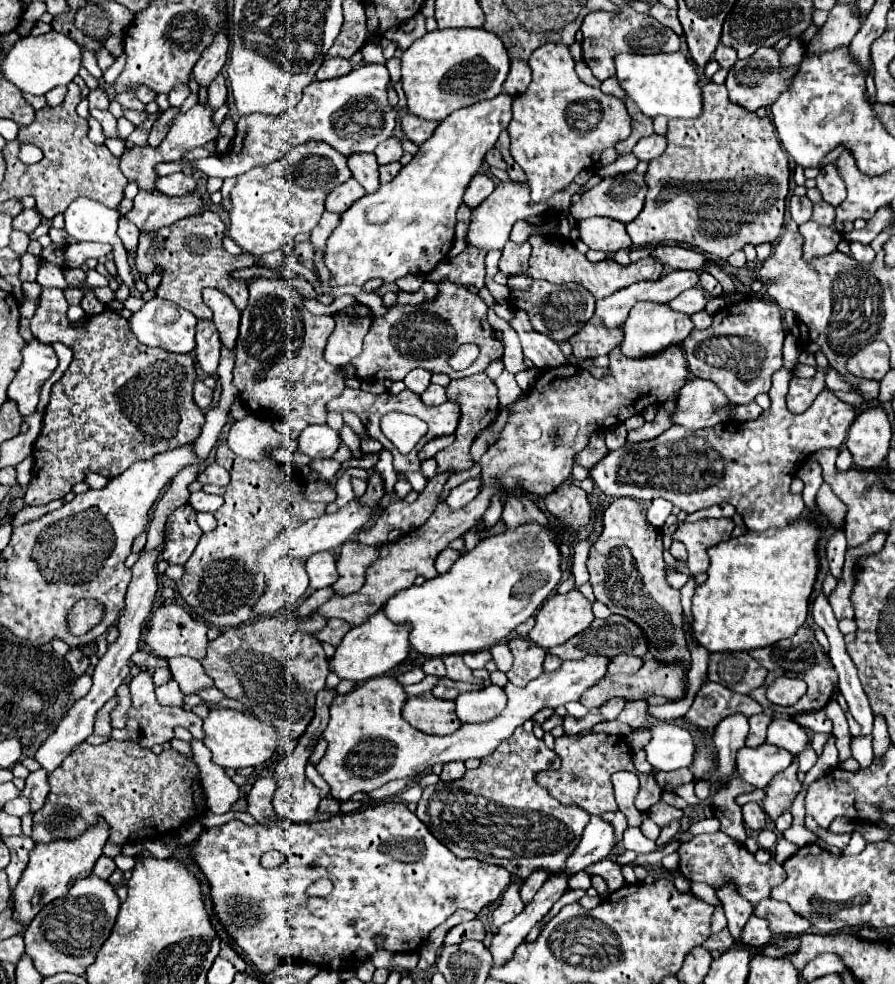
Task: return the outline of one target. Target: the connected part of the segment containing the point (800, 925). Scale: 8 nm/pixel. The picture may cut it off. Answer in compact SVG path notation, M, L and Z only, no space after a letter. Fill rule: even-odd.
M761 900L755 908L755 914L759 918L767 918L771 924L771 930L775 936L799 936L809 932L811 922L807 918L801 918L795 914L787 902L777 900Z

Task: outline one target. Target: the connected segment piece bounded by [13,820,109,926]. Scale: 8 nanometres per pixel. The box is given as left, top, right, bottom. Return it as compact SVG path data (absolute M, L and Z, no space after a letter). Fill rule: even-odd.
M99 820L91 828L87 828L81 836L73 840L53 840L53 842L39 842L29 854L29 864L13 890L13 908L15 908L15 918L21 924L29 924L37 912L49 904L51 900L65 896L69 886L77 882L79 878L85 878L91 874L95 866L95 858L99 858L103 852L103 846L109 838L109 824L105 820Z

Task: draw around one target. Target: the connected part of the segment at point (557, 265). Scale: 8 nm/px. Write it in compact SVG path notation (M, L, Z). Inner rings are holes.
M529 236L529 244L533 246L531 258L529 258L529 270L527 276L535 280L547 280L553 284L563 284L563 282L577 282L585 286L595 298L607 298L609 294L627 288L635 282L643 280L657 280L663 272L663 264L657 258L643 258L637 262L631 262L629 266L621 266L613 260L603 260L603 262L589 262L585 254L581 254L575 244L563 236Z

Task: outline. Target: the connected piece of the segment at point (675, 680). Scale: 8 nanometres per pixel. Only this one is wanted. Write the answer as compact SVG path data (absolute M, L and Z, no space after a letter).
M647 658L643 668L635 674L605 674L597 684L593 684L579 698L579 702L587 708L597 708L611 698L621 698L623 696L623 700L645 700L651 694L665 696L669 700L679 700L679 698L683 698L683 684L685 684L683 678L685 678L685 670L683 670L681 664L673 664L673 668L671 668L671 666L661 666L659 662L653 662L651 658Z

